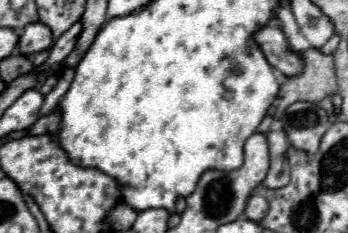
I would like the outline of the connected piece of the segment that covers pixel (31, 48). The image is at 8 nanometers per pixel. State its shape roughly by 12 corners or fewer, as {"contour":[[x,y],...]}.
{"contour":[[44,23],[20,31],[18,51],[32,55],[52,47],[52,31]]}

